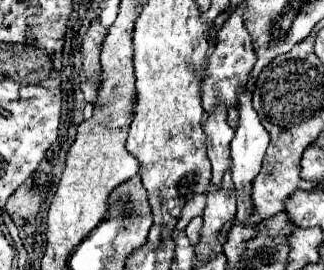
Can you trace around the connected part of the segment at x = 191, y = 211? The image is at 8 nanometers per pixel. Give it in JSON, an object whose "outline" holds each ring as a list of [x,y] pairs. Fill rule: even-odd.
{"outline":[[[196,194],[192,199],[189,199],[185,205],[184,209],[182,209],[182,217],[180,217],[180,221],[178,221],[178,225],[176,225],[176,229],[178,231],[182,231],[182,229],[186,229],[186,225],[196,217],[196,215],[202,215],[202,211],[204,211],[206,205],[206,194]]]}

